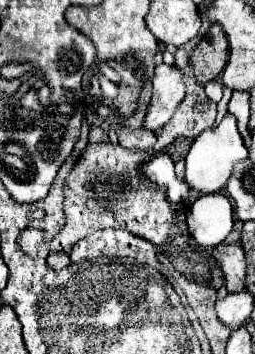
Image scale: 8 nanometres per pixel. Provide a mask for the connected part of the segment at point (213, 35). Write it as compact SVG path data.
M210 27L190 55L190 67L200 85L216 79L228 61L228 39L222 27Z

